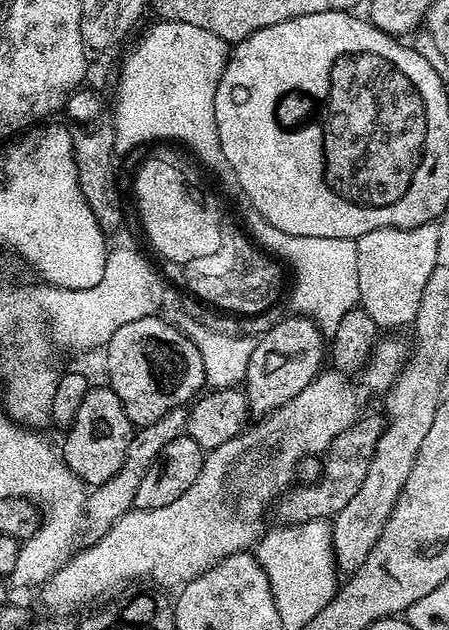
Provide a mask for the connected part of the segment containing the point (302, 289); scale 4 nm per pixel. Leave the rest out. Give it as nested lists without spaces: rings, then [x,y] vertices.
[[[243,204],[249,236],[267,254],[273,255],[294,276],[294,290],[290,293],[290,305],[299,317],[314,321],[323,336],[334,335],[337,324],[348,315],[348,311],[359,308],[360,267],[358,266],[358,242],[355,238],[332,239],[316,235],[288,235],[280,227],[272,227],[264,215],[260,215],[250,204]]]

